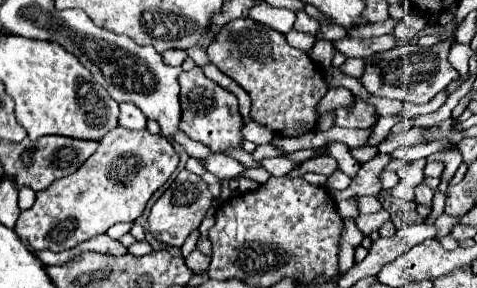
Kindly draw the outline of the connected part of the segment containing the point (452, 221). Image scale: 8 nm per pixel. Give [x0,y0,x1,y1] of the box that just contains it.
[435,214,457,236]

